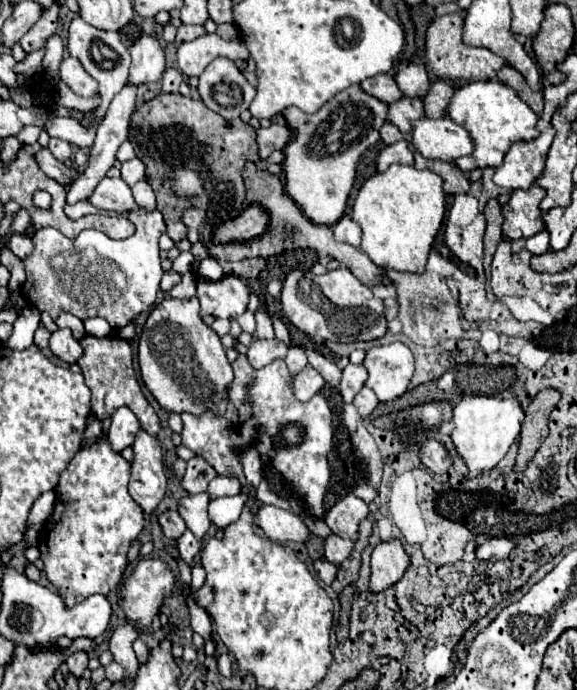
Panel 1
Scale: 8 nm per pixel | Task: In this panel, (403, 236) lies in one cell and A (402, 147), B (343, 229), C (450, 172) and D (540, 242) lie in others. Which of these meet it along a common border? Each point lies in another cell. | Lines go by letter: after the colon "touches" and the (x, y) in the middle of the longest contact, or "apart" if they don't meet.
A: touches (394, 163)
B: touches (360, 227)
C: touches (433, 172)
D: apart

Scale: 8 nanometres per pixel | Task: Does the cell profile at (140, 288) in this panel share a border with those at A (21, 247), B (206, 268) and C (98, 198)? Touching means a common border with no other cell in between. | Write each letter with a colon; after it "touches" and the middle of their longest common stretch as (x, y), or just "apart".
A: touches (32, 248)
B: apart
C: touches (129, 209)

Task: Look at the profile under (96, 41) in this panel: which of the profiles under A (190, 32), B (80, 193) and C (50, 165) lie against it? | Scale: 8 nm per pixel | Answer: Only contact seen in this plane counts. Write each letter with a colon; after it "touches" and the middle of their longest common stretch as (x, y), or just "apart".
A: apart
B: touches (109, 107)
C: apart

